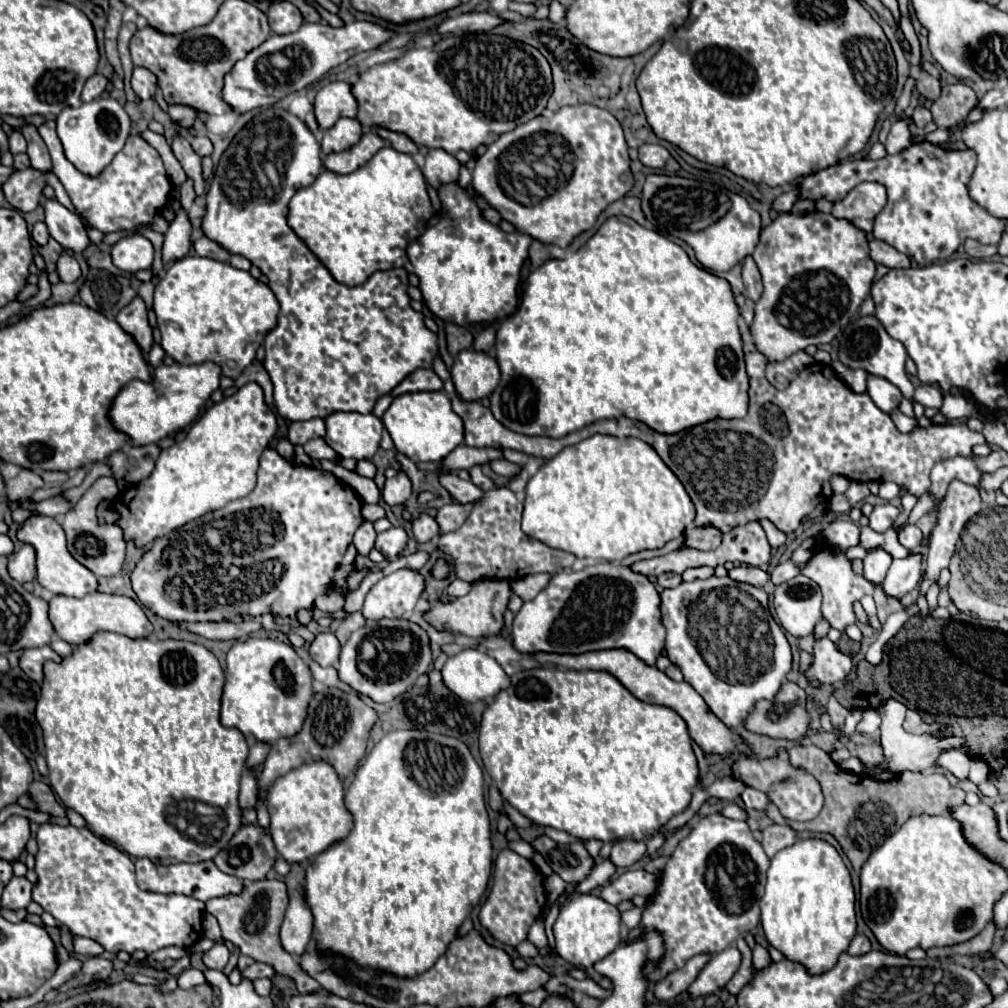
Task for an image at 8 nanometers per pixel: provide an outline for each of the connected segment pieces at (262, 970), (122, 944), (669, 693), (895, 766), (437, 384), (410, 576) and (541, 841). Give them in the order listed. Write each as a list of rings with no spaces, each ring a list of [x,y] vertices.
[[[254,962],[252,966],[248,966],[242,976],[248,978],[248,980],[256,980],[256,978],[272,978],[276,974],[276,970],[270,966],[270,964],[264,964],[264,962]]]
[[[40,824],[36,832],[38,852],[36,852],[36,866],[34,872],[38,874],[38,882],[32,888],[32,900],[38,902],[44,912],[50,912],[58,924],[66,926],[72,934],[92,938],[106,952],[134,952],[144,950],[148,954],[166,948],[166,946],[180,946],[192,948],[202,938],[202,918],[204,918],[204,902],[180,896],[180,894],[154,894],[144,892],[136,886],[134,862],[128,854],[118,850],[114,844],[102,842],[94,836],[88,828],[74,828],[74,826],[58,826],[58,824]]]
[[[612,650],[612,652],[586,652],[584,656],[534,656],[538,662],[542,664],[554,664],[560,668],[568,668],[568,670],[604,670],[608,674],[612,674],[622,686],[626,686],[638,700],[648,702],[648,704],[660,704],[660,706],[668,706],[674,712],[678,712],[684,722],[688,724],[690,736],[692,740],[706,752],[706,754],[720,754],[720,756],[728,756],[732,752],[738,754],[752,754],[750,746],[742,740],[742,736],[734,734],[722,720],[718,720],[708,704],[704,702],[704,698],[686,682],[674,682],[670,680],[664,672],[660,672],[658,668],[648,668],[646,664],[640,664],[640,660],[636,660],[636,656],[632,656],[632,652],[624,652],[624,650]]]
[[[890,698],[890,700],[884,700],[878,708],[876,708],[882,724],[880,724],[880,732],[882,732],[882,746],[884,746],[884,754],[886,754],[886,760],[884,760],[884,768],[892,770],[892,772],[906,772],[906,770],[912,770],[912,772],[922,772],[922,770],[928,770],[934,766],[936,758],[946,752],[946,750],[966,750],[968,756],[972,756],[970,748],[966,746],[964,738],[958,736],[958,734],[948,734],[948,732],[942,732],[942,730],[930,730],[930,732],[924,732],[924,734],[908,734],[902,730],[902,718],[904,718],[904,704]]]
[[[414,370],[402,384],[398,384],[390,394],[400,396],[406,392],[436,392],[442,390],[444,382],[436,376],[434,370]]]
[[[402,568],[384,576],[372,586],[364,600],[366,620],[402,618],[404,612],[414,610],[420,594],[424,592],[424,576],[414,568]]]
[[[542,834],[530,844],[538,854],[542,854],[550,868],[566,882],[582,882],[594,866],[594,860],[582,842],[558,844]]]

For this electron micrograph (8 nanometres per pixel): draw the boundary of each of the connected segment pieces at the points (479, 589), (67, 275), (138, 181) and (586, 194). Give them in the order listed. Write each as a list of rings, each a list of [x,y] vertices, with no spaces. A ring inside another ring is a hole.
[[[484,578],[472,584],[470,594],[456,598],[452,602],[432,602],[430,612],[426,612],[426,620],[440,628],[440,630],[452,630],[470,638],[484,638],[484,636],[494,636],[502,632],[502,614],[506,612],[508,598],[512,596],[508,588],[508,580],[492,580]]]
[[[62,254],[58,260],[58,274],[62,282],[76,282],[82,274],[78,260],[72,254]]]
[[[54,120],[44,122],[38,128],[38,132],[50,150],[52,172],[56,176],[58,176],[58,160],[64,160],[60,164],[60,182],[66,188],[68,196],[72,198],[74,212],[80,218],[86,218],[92,228],[98,228],[104,234],[116,232],[116,230],[130,230],[130,228],[148,224],[170,202],[170,194],[172,194],[174,186],[164,170],[162,158],[140,136],[128,136],[124,148],[114,156],[114,160],[98,176],[86,176],[82,172],[76,172],[76,166],[66,162],[62,142],[56,136]]]
[[[580,104],[564,106],[554,112],[552,118],[538,116],[526,124],[518,124],[512,132],[504,132],[488,146],[486,154],[476,160],[472,186],[520,232],[540,242],[566,248],[578,234],[594,226],[608,204],[632,190],[634,178],[618,120],[608,110]],[[554,152],[556,166],[552,164]],[[518,156],[534,156],[528,162],[536,166],[534,174],[522,176],[518,172]]]

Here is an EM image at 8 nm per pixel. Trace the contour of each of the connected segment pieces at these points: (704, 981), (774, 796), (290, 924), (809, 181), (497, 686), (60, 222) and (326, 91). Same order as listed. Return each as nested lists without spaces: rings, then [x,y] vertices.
[[[728,946],[726,950],[712,956],[710,962],[700,970],[698,978],[692,982],[692,986],[688,990],[690,996],[692,998],[708,996],[708,994],[714,994],[720,988],[724,988],[728,984],[728,980],[740,968],[740,962],[742,962],[742,954],[736,946]]]
[[[780,750],[776,758],[764,758],[764,760],[740,758],[734,764],[732,774],[742,778],[748,786],[754,786],[764,794],[768,794],[770,802],[778,806],[780,814],[788,820],[812,820],[812,816],[818,816],[824,804],[824,798],[820,796],[820,784],[816,784],[816,780],[812,780],[812,776],[808,776],[806,772],[796,772],[788,764],[788,754],[784,750]]]
[[[298,888],[298,896],[290,896],[290,904],[280,930],[280,940],[286,952],[300,956],[308,948],[312,938],[312,912],[304,900],[304,888]]]
[[[924,140],[894,156],[884,156],[880,160],[852,158],[810,174],[798,186],[798,200],[826,198],[830,202],[840,202],[860,182],[880,182],[886,188],[888,202],[874,218],[872,236],[904,252],[918,262],[918,266],[928,266],[936,260],[950,258],[966,238],[974,238],[980,244],[998,244],[1002,238],[1006,220],[988,216],[988,212],[972,204],[968,196],[966,182],[974,166],[976,154],[972,150],[944,150]]]
[[[466,648],[460,654],[448,658],[442,668],[442,676],[444,684],[456,692],[456,696],[468,702],[496,696],[510,684],[510,678],[500,668],[500,664],[476,648]]]
[[[52,198],[44,200],[44,212],[46,212],[44,222],[50,230],[50,236],[58,244],[72,250],[74,254],[80,254],[82,250],[88,248],[90,240],[88,240],[86,228],[74,212],[70,212],[68,208],[64,208],[60,202],[56,202]]]
[[[336,80],[336,82],[322,86],[316,94],[314,112],[316,112],[318,124],[324,130],[332,128],[332,124],[342,116],[356,118],[358,102],[352,94],[352,86],[348,82],[342,82],[342,80]]]

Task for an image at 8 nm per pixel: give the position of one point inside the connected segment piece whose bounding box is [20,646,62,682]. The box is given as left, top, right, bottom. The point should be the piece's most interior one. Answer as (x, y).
(32, 660)

